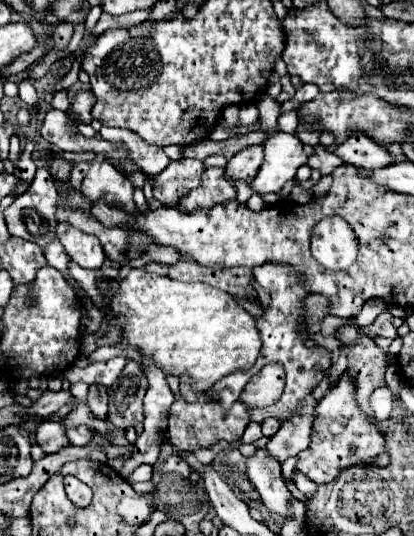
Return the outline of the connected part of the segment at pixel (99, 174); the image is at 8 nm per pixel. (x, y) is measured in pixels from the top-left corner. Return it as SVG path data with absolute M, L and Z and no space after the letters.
M93 162L83 178L81 190L91 200L105 198L107 202L115 202L129 212L135 210L133 184L109 162Z

